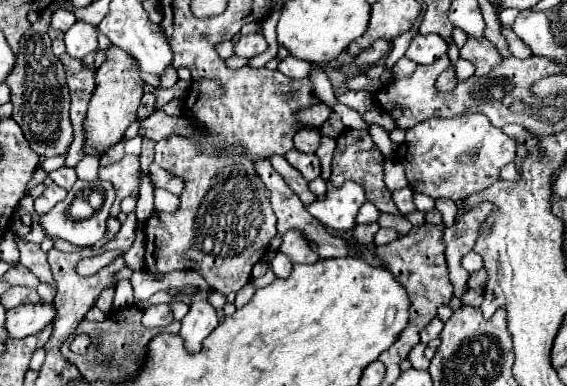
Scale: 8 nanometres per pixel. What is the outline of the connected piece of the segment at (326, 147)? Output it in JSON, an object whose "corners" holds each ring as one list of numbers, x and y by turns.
{"corners":[[322,137,320,151,316,151,316,155,322,163,322,179,330,177,330,163,332,163,332,157,334,157,334,149,336,149,336,141,330,139,330,137]]}

